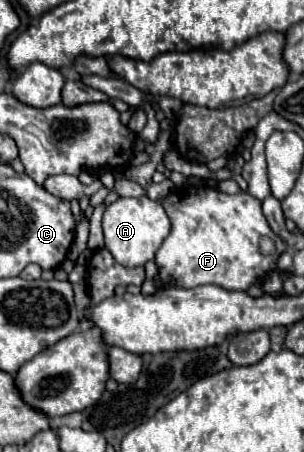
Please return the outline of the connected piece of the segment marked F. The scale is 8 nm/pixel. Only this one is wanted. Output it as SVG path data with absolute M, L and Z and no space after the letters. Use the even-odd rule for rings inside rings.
M189 185L175 189L167 197L163 197L161 205L171 219L171 233L155 255L155 285L159 291L169 287L169 279L175 281L175 287L183 289L217 285L225 291L247 291L269 273L279 271L277 259L287 249L287 245L279 235L271 231L261 211L261 201L251 197L249 193L227 195L217 187ZM265 235L275 241L277 253L259 253L259 239Z

